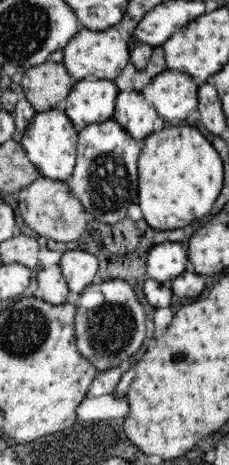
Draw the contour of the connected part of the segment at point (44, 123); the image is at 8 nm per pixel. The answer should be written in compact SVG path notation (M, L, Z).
M62 106L45 113L36 113L22 133L20 142L29 161L38 169L40 176L65 183L71 179L76 165L78 133L73 127L73 122L69 120L69 116L62 110Z

